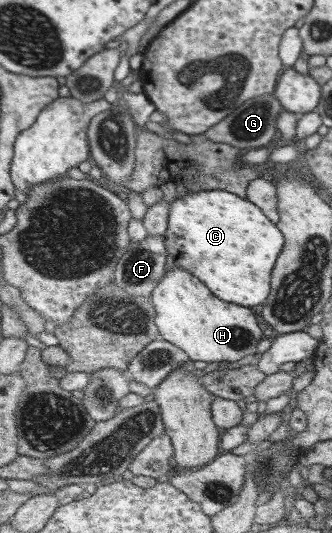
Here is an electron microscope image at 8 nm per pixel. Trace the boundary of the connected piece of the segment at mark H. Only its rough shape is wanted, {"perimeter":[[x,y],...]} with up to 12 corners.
{"perimeter":[[180,266],[151,300],[192,362],[229,363],[263,338],[250,308]]}

